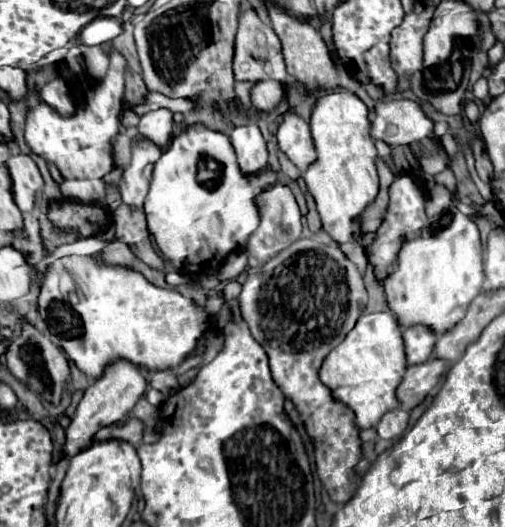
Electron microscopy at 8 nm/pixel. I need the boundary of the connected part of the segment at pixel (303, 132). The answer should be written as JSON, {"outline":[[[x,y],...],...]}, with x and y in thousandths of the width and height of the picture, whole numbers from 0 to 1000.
{"outline":[[[580,211],[560,214],[560,230],[549,249],[549,268],[556,287],[592,317],[596,328],[604,328],[608,317],[628,302],[612,233]]]}

